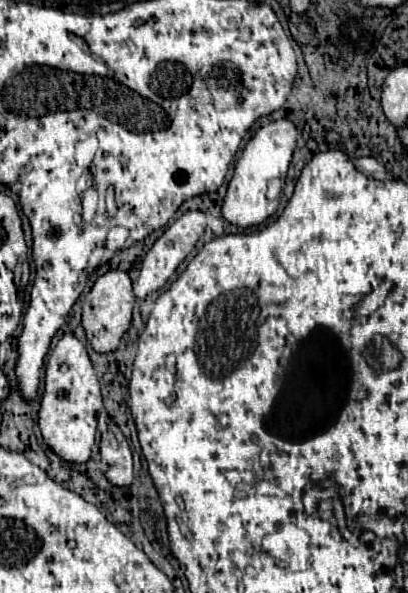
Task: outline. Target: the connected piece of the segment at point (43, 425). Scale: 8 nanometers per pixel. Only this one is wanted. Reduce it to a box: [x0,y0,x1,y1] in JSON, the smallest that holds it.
[39,334,103,464]

